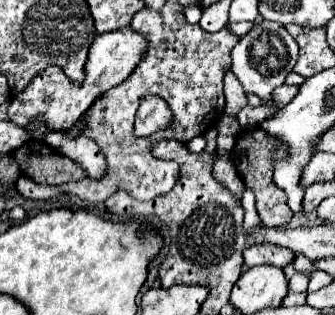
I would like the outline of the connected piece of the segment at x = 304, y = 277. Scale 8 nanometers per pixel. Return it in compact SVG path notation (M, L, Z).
M296 272L289 279L288 293L300 293L300 292L307 291L308 282L309 282L308 273Z

